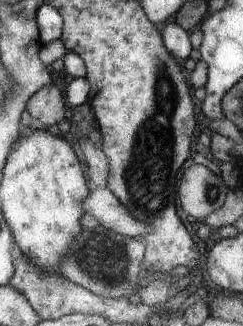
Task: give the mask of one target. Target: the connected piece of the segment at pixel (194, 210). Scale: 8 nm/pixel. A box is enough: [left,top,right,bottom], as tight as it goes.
[177,161,227,221]

